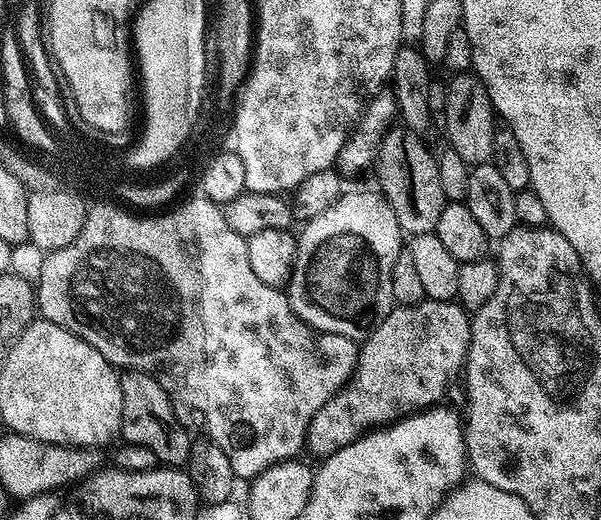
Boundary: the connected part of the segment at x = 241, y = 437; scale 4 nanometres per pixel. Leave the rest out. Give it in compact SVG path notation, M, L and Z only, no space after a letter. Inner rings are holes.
M202 196L196 198L196 202L187 202L168 214L155 212L148 222L129 221L118 214L115 207L95 210L78 242L50 251L44 257L37 283L37 310L42 321L52 322L73 332L81 340L85 340L85 344L97 348L97 352L101 352L101 356L105 356L105 360L112 366L140 370L153 376L153 380L157 380L157 384L165 388L173 404L173 412L184 427L192 431L200 430L198 433L204 439L219 445L229 458L236 479L250 480L256 478L266 466L294 459L298 455L295 453L304 449L307 429L313 416L337 391L346 386L354 374L359 359L359 346L354 338L316 333L309 324L305 324L305 320L301 320L297 312L293 312L290 298L280 287L265 284L265 280L253 273L253 267L249 265L247 238L233 232L233 228L225 224L222 209Z

